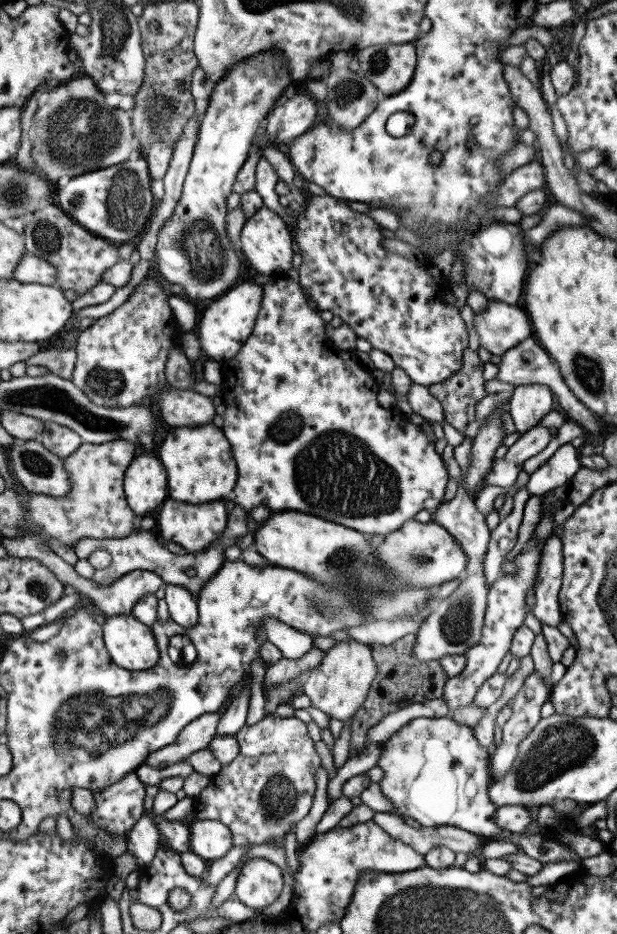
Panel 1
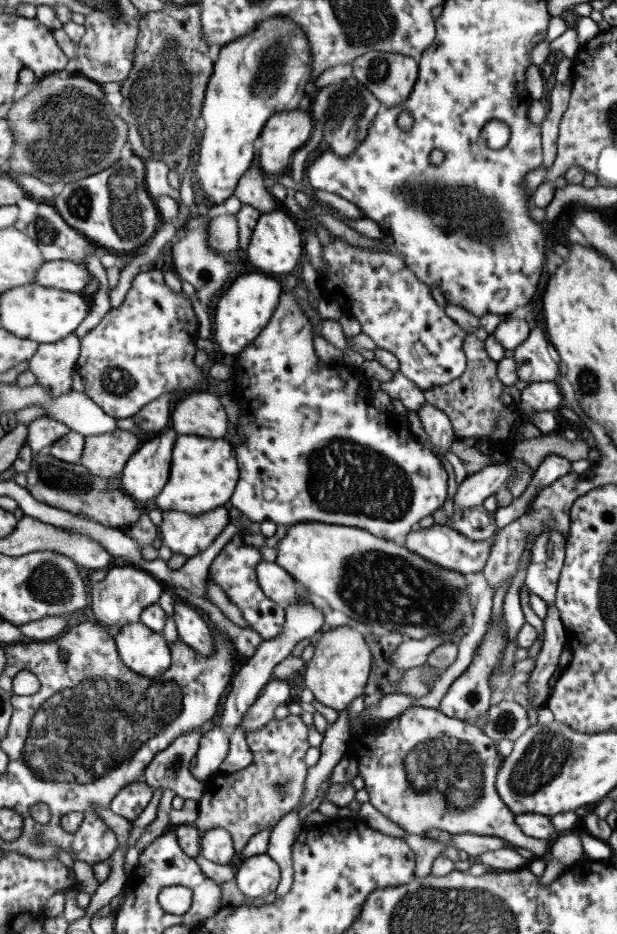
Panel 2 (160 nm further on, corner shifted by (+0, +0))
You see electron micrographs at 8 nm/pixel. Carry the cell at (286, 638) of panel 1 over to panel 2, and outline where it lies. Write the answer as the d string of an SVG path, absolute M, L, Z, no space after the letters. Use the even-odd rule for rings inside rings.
M243 529L237 533L215 558L210 568L212 579L225 591L229 600L243 612L252 630L263 639L272 639L282 633L286 623L286 607L271 600L262 589L258 579L258 566L262 564L263 556L260 548L255 548L255 534Z

